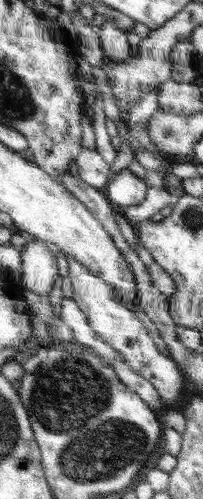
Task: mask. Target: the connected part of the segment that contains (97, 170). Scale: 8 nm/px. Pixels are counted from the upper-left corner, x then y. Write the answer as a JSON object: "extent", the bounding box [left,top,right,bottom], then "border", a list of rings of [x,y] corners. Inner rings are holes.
{"extent":[75,147,111,190],"border":[[[83,147],[75,163],[78,165],[79,177],[88,185],[103,190],[109,182],[111,173],[109,164],[96,150]]]}

